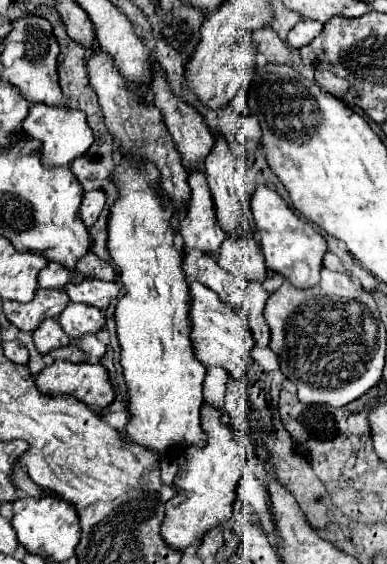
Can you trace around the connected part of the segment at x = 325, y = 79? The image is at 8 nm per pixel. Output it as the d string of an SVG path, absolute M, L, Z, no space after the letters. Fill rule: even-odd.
M322 70L316 72L316 84L322 86L326 92L330 92L336 98L342 98L348 90L348 82L344 78L338 78L332 72L322 72Z

